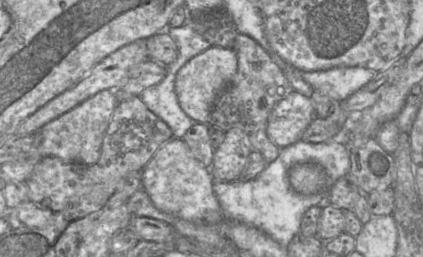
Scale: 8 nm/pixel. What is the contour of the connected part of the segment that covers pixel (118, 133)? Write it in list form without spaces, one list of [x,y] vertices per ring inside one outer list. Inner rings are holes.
[[[140,96],[120,100],[105,132],[101,156],[94,164],[68,163],[48,156],[35,166],[26,180],[29,200],[58,212],[80,197],[110,197],[112,193],[127,195],[118,180],[132,171],[143,170],[156,151],[173,137],[170,127],[143,102]]]

